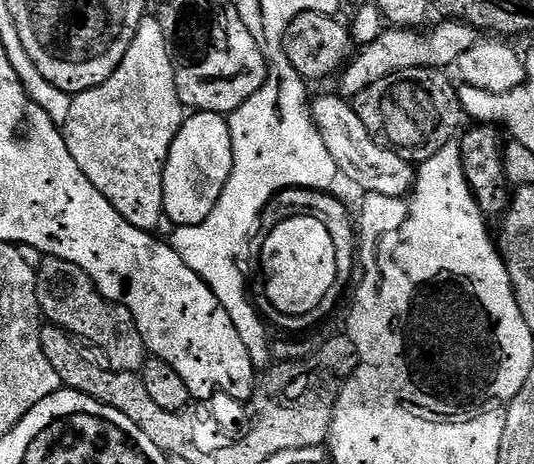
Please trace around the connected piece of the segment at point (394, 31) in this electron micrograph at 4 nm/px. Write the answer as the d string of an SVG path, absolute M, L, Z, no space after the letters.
M441 20L434 30L426 29L418 32L413 28L387 28L379 36L379 40L366 42L352 55L345 69L340 71L341 87L339 93L346 100L356 100L371 84L379 84L387 76L395 76L395 72L407 72L416 66L430 68L449 68L479 41L478 31L467 24L452 20Z

